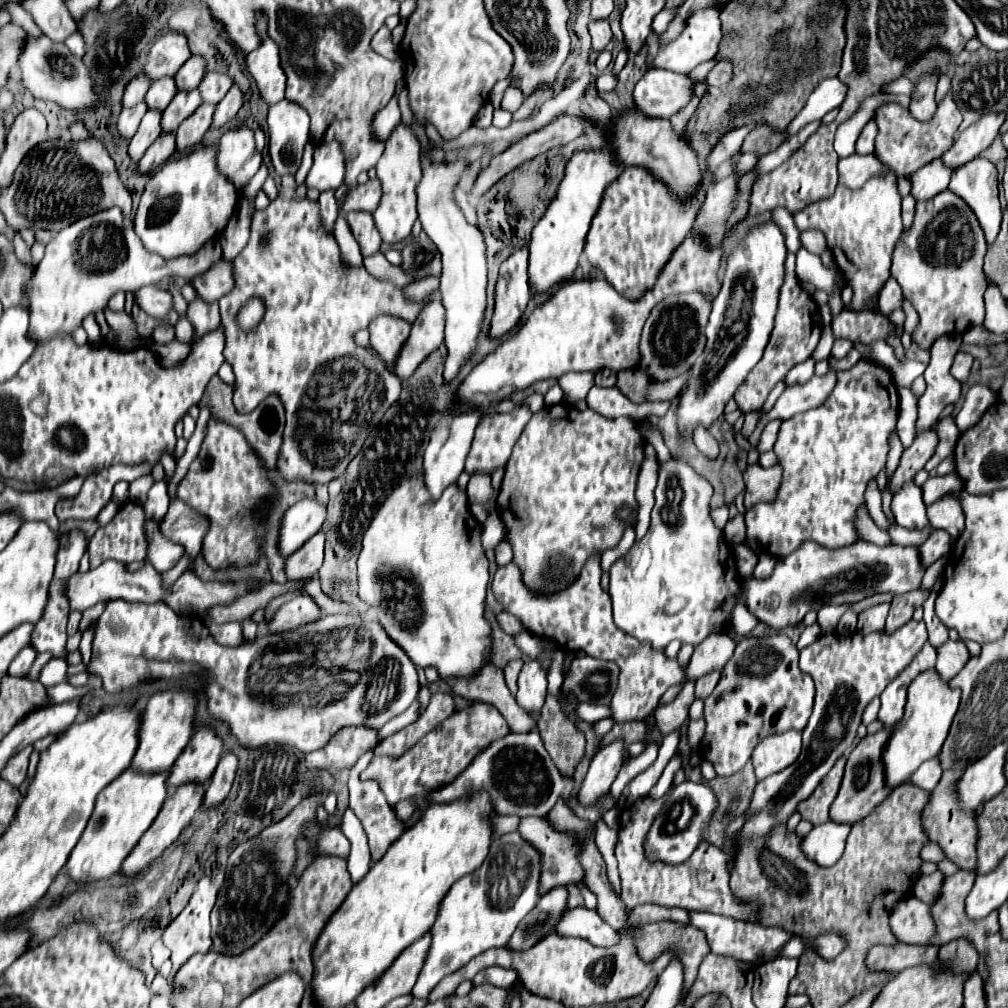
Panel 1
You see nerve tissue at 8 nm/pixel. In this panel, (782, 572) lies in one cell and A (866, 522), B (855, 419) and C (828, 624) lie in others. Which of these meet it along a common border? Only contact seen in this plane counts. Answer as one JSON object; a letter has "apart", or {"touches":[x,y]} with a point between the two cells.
{"A":{"touches":[874,543]},"B":{"touches":[821,546]},"C":{"touches":[834,604]}}

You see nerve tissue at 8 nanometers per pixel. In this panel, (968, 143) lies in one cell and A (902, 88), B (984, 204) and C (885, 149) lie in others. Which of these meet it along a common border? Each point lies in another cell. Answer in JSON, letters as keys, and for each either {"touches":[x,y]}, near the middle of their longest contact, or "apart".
{"A":"apart","B":{"touches":[966,162]},"C":{"touches":[951,145]}}

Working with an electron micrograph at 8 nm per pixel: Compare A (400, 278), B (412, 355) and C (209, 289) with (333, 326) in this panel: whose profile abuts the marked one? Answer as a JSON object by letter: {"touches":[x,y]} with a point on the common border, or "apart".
{"A":{"touches":[380,278]},"B":{"touches":[382,363]},"C":{"touches":[234,279]}}

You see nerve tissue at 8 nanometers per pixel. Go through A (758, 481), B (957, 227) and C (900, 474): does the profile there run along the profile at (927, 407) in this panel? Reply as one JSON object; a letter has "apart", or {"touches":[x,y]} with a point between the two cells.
{"A":"apart","B":{"touches":[944,334]},"C":{"touches":[926,432]}}

